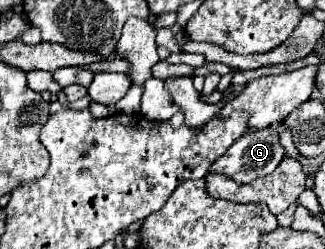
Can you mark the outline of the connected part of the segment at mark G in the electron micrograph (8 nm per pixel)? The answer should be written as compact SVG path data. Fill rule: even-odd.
M272 127L248 131L240 137L214 165L212 173L222 173L238 183L250 183L258 177L270 175L286 151L278 141L278 133Z

